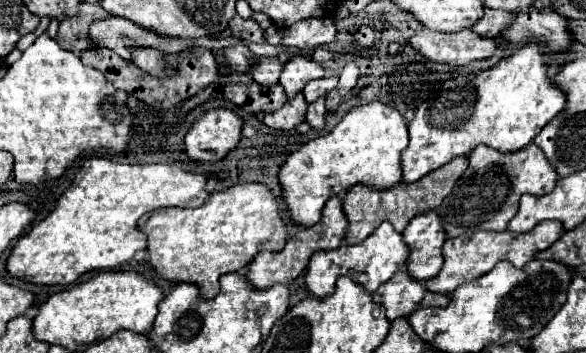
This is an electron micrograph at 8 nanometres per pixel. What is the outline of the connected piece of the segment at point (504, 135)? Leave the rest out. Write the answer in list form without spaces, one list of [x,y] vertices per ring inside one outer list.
[[[526,44],[514,56],[500,60],[494,68],[488,68],[478,74],[466,74],[452,78],[442,84],[442,90],[432,102],[422,102],[416,110],[414,120],[408,124],[410,144],[402,152],[402,182],[410,184],[426,176],[428,172],[448,164],[458,156],[468,156],[478,144],[490,146],[500,152],[516,152],[528,146],[536,134],[560,114],[566,104],[562,90],[558,90],[552,80],[546,76],[546,64],[542,62],[542,48],[538,44]]]

